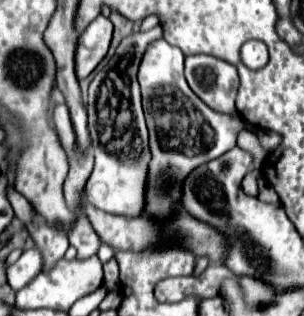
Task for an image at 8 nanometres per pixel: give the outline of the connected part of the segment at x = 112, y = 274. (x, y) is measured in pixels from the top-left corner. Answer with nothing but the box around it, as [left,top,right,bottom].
[104,258,118,288]

